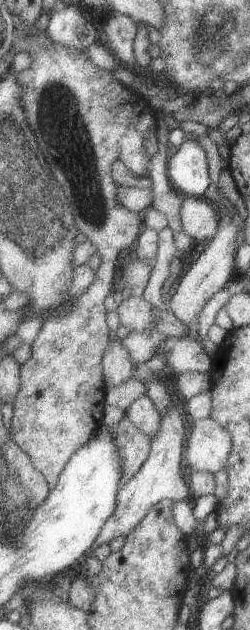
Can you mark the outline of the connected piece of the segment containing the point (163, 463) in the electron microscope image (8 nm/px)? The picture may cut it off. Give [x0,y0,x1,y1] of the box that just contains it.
[93,405,194,550]

